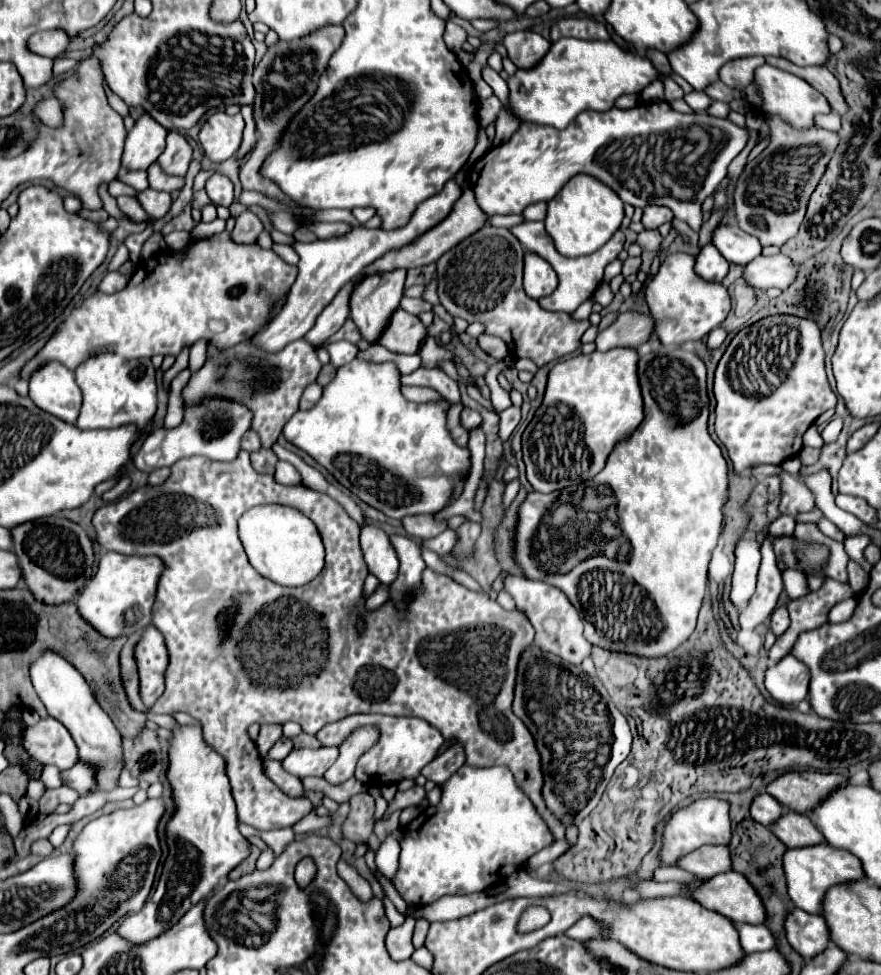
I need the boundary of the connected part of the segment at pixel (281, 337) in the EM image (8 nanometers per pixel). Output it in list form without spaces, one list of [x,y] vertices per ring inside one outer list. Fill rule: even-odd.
[[[449,179],[445,183],[443,191],[439,191],[431,199],[425,199],[423,203],[419,203],[419,207],[413,211],[411,219],[403,227],[387,231],[381,227],[367,229],[363,225],[355,225],[345,235],[333,235],[329,239],[315,239],[311,243],[295,243],[293,249],[301,257],[299,265],[297,265],[299,267],[297,281],[293,283],[279,315],[271,321],[269,327],[265,327],[259,335],[255,335],[253,345],[257,345],[259,351],[279,353],[279,351],[283,351],[283,347],[287,343],[301,339],[313,327],[317,315],[331,303],[331,299],[337,295],[337,291],[345,283],[355,279],[355,275],[359,275],[373,261],[381,259],[389,251],[397,251],[397,249],[409,245],[417,237],[421,237],[425,231],[435,227],[439,221],[443,221],[449,215],[453,203],[459,199],[459,195],[461,195],[461,187],[455,183],[455,179]]]

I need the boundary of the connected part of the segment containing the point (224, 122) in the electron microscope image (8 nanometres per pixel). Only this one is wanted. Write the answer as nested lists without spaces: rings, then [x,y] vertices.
[[[225,111],[213,113],[199,131],[199,141],[211,161],[225,161],[233,157],[241,145],[245,121],[241,113],[227,115]]]

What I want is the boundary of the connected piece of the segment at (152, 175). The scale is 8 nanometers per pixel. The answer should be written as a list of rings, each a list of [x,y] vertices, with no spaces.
[[[153,163],[149,169],[147,169],[147,178],[149,187],[157,189],[157,191],[175,191],[175,189],[181,189],[183,187],[183,177],[171,177],[171,175],[165,175],[157,163]]]

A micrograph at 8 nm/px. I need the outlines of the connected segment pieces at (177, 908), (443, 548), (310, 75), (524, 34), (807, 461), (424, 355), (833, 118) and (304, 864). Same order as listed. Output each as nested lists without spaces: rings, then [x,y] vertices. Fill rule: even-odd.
[[[179,725],[173,735],[167,777],[175,791],[177,811],[167,825],[169,857],[165,859],[159,883],[143,909],[123,917],[123,923],[117,927],[119,937],[137,945],[159,937],[163,931],[179,923],[181,915],[207,897],[209,891],[215,891],[223,883],[223,877],[251,853],[251,843],[237,829],[235,801],[231,797],[223,759],[201,741],[201,727]],[[183,843],[191,847],[183,847]]]
[[[447,529],[447,531],[443,531],[441,535],[437,535],[435,539],[423,539],[423,541],[419,541],[419,545],[421,545],[423,549],[429,549],[429,551],[437,553],[437,555],[447,555],[447,553],[453,549],[455,541],[457,541],[455,531]]]
[[[327,25],[327,27],[319,29],[317,33],[307,35],[303,39],[297,39],[297,41],[291,41],[291,43],[279,41],[275,47],[267,49],[265,57],[255,67],[253,85],[255,85],[257,97],[255,97],[255,103],[253,103],[253,115],[255,115],[255,123],[257,123],[257,131],[261,133],[261,139],[259,139],[255,151],[253,151],[253,155],[249,157],[249,161],[239,171],[243,189],[263,191],[265,195],[271,195],[271,197],[277,197],[285,203],[291,203],[289,199],[283,197],[283,193],[271,181],[263,179],[257,173],[257,169],[261,167],[263,157],[275,147],[283,127],[289,123],[289,119],[295,115],[295,111],[299,111],[309,101],[309,97],[315,93],[317,79],[325,71],[327,61],[333,55],[333,51],[341,45],[343,35],[345,35],[345,31],[343,31],[341,25]]]
[[[519,31],[519,33],[509,33],[503,39],[503,45],[511,61],[519,69],[529,69],[549,51],[551,41],[533,31]]]
[[[803,447],[801,451],[799,451],[799,459],[801,459],[801,463],[803,465],[813,465],[813,463],[817,463],[817,459],[819,459],[819,455],[821,455],[821,449],[813,449],[813,447]]]
[[[433,337],[426,339],[424,346],[420,350],[420,355],[423,361],[421,367],[425,368],[438,368],[441,361],[451,359],[449,349],[439,345]]]
[[[835,111],[827,115],[817,115],[815,124],[823,127],[823,129],[829,129],[829,131],[839,131],[841,129],[841,117]]]
[[[305,857],[303,861],[300,861],[295,868],[295,881],[299,887],[305,887],[313,881],[313,877],[317,875],[317,867],[315,867],[315,861],[311,857]]]

